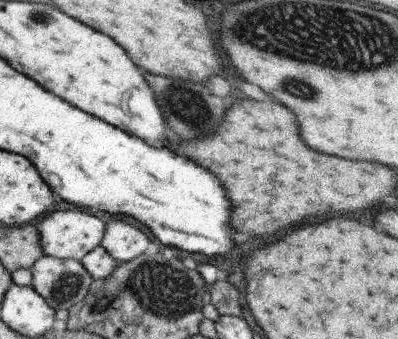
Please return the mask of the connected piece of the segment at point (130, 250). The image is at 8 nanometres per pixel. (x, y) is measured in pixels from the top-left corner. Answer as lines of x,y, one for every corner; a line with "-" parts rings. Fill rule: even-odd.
114,220
106,224
105,239
102,240
101,246
104,246
119,263
130,262
153,250
146,232
124,220

